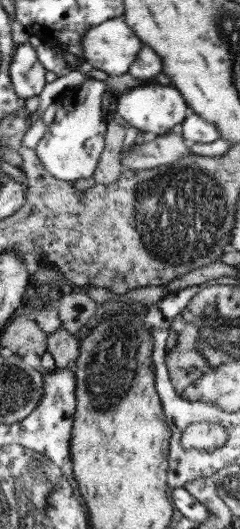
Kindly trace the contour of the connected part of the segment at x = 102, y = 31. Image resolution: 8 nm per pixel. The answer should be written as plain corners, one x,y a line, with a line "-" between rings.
114,17
88,28
82,39
82,56
84,61
96,70
102,70
109,76
118,76
127,72
130,64
134,62
134,57
142,47
141,40
134,34
134,31
123,21
123,17

